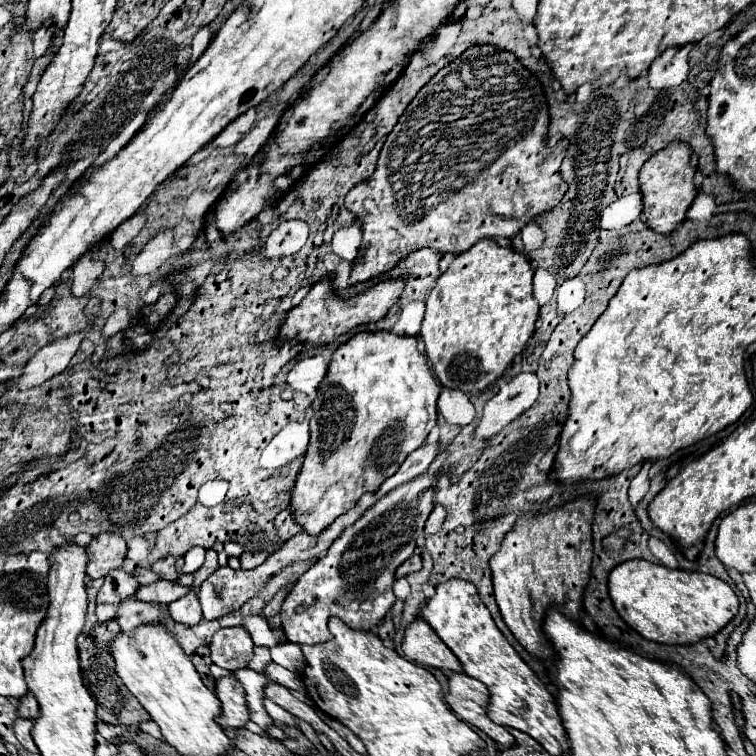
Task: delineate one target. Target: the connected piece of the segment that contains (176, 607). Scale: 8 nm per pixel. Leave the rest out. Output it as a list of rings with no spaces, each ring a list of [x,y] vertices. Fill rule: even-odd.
[[[189,593],[189,595],[173,601],[169,605],[169,613],[177,623],[183,623],[183,625],[189,625],[189,627],[197,625],[203,619],[201,603],[199,603],[197,593]]]

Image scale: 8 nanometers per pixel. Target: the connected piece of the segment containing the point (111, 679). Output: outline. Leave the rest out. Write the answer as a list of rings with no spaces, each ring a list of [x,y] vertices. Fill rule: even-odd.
[[[107,621],[107,623],[99,623],[91,629],[91,633],[79,641],[79,663],[81,663],[81,677],[83,683],[87,687],[87,691],[91,693],[91,697],[97,703],[97,717],[103,723],[111,723],[111,725],[133,725],[139,727],[139,723],[151,719],[149,713],[141,707],[141,703],[131,695],[129,689],[125,689],[125,685],[121,683],[121,679],[115,675],[113,671],[113,659],[109,653],[109,641],[119,635],[119,625],[117,621]]]

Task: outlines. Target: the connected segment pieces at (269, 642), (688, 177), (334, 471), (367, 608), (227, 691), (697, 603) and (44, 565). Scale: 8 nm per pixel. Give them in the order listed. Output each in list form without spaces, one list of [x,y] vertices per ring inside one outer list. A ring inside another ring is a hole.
[[[261,615],[245,617],[243,625],[251,631],[251,637],[253,637],[255,645],[261,645],[261,647],[275,647],[275,645],[279,645],[279,639],[275,637],[275,633],[269,629],[269,623]]]
[[[671,143],[669,147],[657,151],[647,159],[639,173],[639,191],[643,199],[643,215],[641,219],[655,233],[667,235],[677,229],[681,221],[685,221],[687,209],[697,197],[697,189],[693,183],[695,169],[691,167],[691,149],[687,143]]]
[[[363,331],[341,345],[333,353],[329,371],[321,381],[317,397],[311,405],[311,441],[289,501],[295,523],[299,523],[305,533],[317,535],[327,529],[339,515],[357,505],[363,493],[375,493],[381,483],[399,469],[405,457],[425,443],[429,431],[437,423],[435,405],[439,391],[441,385],[429,371],[427,359],[417,349],[415,337],[399,337],[391,331]]]
[[[425,471],[413,477],[413,481],[389,491],[377,501],[377,505],[367,509],[351,527],[347,527],[327,553],[299,577],[281,609],[287,641],[299,645],[331,641],[327,629],[331,617],[339,617],[345,625],[359,631],[371,631],[385,619],[395,603],[395,569],[415,551],[417,539],[421,537],[425,521],[435,505],[439,477],[441,471]],[[416,527],[419,528],[419,537],[413,534]]]
[[[235,675],[219,679],[215,695],[221,701],[221,715],[217,717],[217,723],[223,729],[241,729],[251,719],[251,711],[245,701],[245,691],[235,679]]]
[[[633,559],[617,565],[609,575],[609,597],[619,617],[647,641],[663,645],[689,645],[717,635],[739,609],[731,587],[705,573],[667,569],[665,565]]]
[[[39,551],[31,553],[31,555],[29,555],[29,569],[31,569],[33,573],[47,575],[47,573],[49,573],[49,569],[51,569],[51,565],[49,565],[49,555],[39,553]]]

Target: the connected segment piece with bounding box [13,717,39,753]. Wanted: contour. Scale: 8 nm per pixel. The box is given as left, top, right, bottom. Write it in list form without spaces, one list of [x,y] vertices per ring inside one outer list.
[[[19,717],[19,719],[15,721],[15,725],[13,725],[13,731],[15,731],[19,743],[21,743],[27,751],[31,751],[31,753],[39,753],[39,751],[37,751],[37,745],[33,743],[31,729],[33,729],[33,721],[31,721],[31,719],[23,719],[23,717]]]

